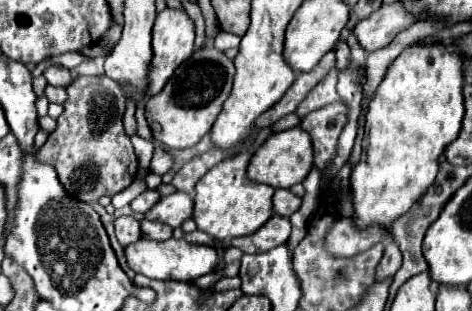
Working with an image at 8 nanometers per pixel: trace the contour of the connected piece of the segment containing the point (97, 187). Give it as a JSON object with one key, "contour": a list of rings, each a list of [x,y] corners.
{"contour":[[[79,76],[77,80],[71,82],[71,86],[67,86],[67,102],[63,106],[65,110],[57,118],[57,128],[49,134],[47,142],[39,148],[37,158],[41,162],[55,166],[65,190],[83,202],[97,202],[99,196],[113,196],[123,188],[127,188],[133,182],[139,164],[131,140],[121,124],[125,112],[125,96],[119,84],[107,76]]]}

